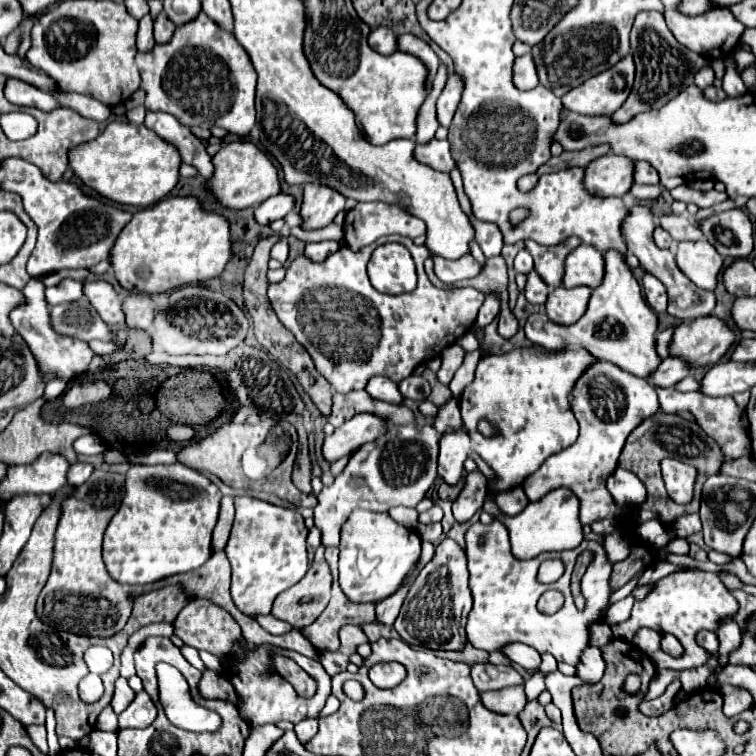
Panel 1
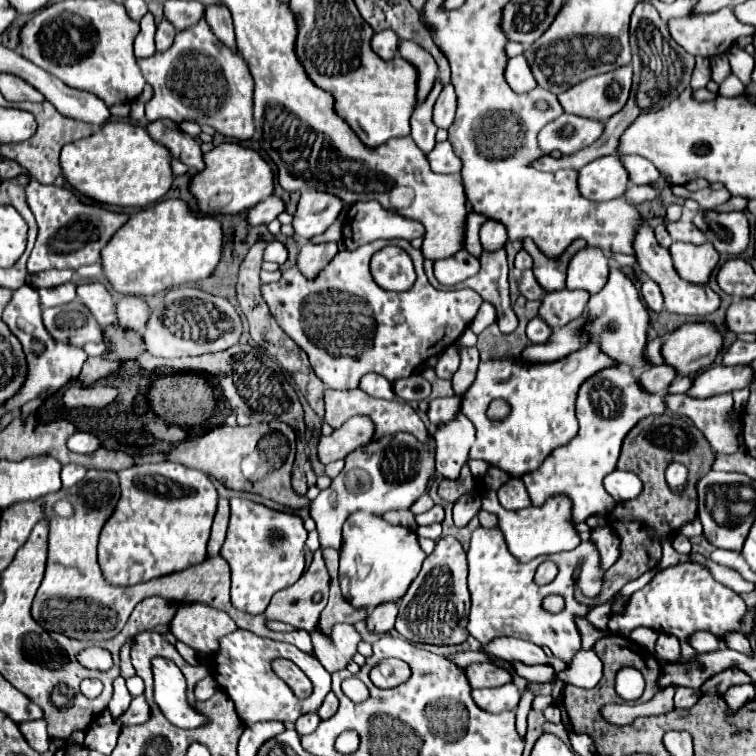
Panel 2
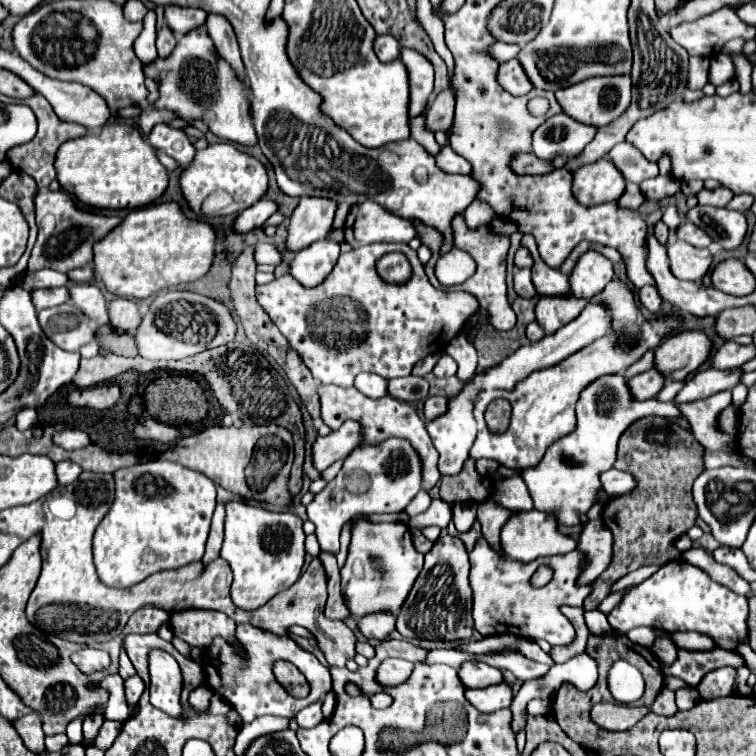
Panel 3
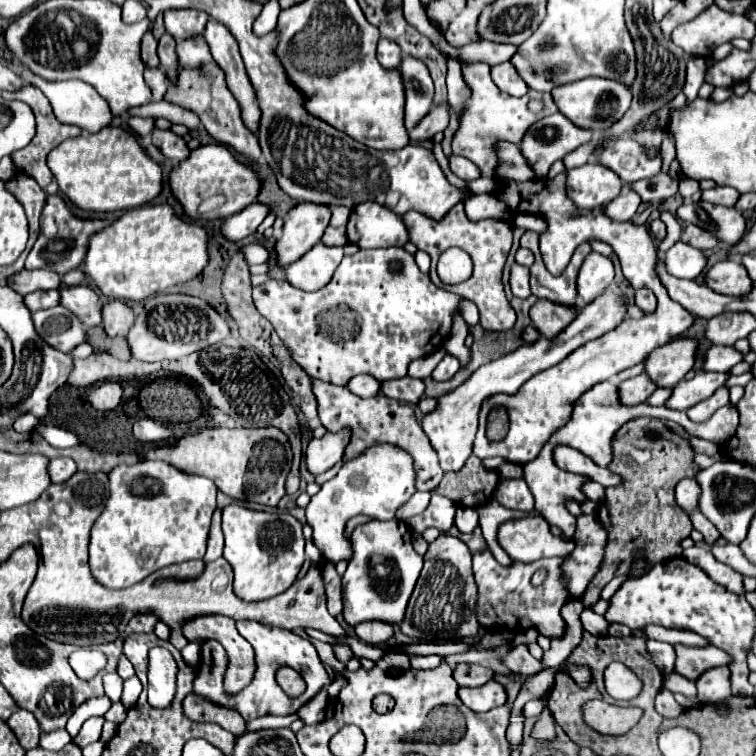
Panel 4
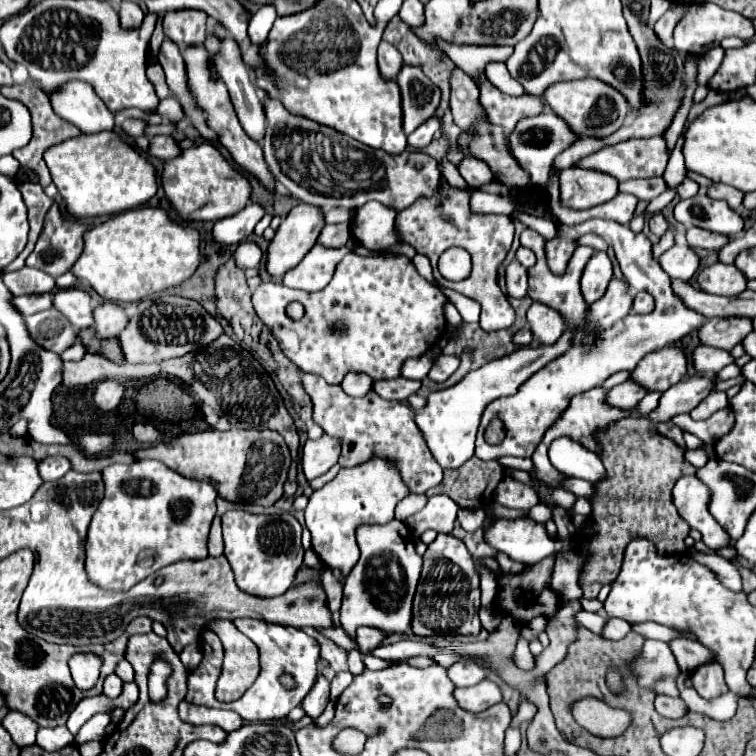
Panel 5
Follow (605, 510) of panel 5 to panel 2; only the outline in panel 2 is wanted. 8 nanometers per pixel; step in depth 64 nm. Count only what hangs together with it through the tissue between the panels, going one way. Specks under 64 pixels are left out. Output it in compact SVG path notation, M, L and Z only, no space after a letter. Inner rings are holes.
M648 416L640 420L624 438L622 452L618 458L618 468L620 470L630 470L634 472L642 484L644 490L636 500L620 502L608 518L614 520L618 528L612 528L618 538L620 538L620 558L604 572L602 578L602 590L596 598L588 598L586 604L590 608L596 608L604 602L608 602L626 582L642 576L644 572L652 570L660 558L662 558L662 544L660 540L652 540L648 536L648 528L654 528L658 536L674 536L682 526L692 522L698 512L698 502L696 502L696 482L708 472L708 464L712 466L714 452L710 444L704 440L704 436L694 428L692 422L684 422L678 416ZM672 462L680 462L682 466L688 468L688 486L684 488L684 494L676 494L668 482L666 482L666 468Z

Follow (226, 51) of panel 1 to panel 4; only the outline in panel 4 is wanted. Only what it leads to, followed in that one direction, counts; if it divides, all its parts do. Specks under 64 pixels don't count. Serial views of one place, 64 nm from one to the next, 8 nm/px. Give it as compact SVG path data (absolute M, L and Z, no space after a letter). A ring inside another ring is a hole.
M198 36L198 38L184 40L178 44L176 52L178 52L178 62L180 62L180 74L178 74L176 84L168 84L164 100L192 110L214 140L218 140L224 146L230 146L234 152L244 156L248 162L258 164L258 158L262 156L260 146L258 146L258 138L244 126L244 122L240 118L238 102L230 94L226 80L224 80L224 72L212 60L204 38ZM132 116L132 118L128 118L128 128L130 128L136 136L144 138L144 136L148 136L148 134L152 132L154 120L152 120L152 118L136 118L136 116Z

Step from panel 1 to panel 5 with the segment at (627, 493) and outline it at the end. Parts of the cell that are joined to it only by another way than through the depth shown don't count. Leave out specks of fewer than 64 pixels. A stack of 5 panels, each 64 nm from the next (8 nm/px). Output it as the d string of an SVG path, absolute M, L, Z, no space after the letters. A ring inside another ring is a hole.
M568 436L556 438L550 444L548 456L552 466L564 476L582 478L588 482L598 482L606 476L598 454L594 454L586 446L580 446L580 442L572 442L572 438Z

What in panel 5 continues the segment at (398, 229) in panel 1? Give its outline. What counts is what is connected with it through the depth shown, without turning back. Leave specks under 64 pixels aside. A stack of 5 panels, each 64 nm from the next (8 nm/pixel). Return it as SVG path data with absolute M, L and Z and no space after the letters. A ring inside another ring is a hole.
M368 202L356 210L350 222L352 236L370 250L380 250L398 242L394 232L396 212L380 202Z

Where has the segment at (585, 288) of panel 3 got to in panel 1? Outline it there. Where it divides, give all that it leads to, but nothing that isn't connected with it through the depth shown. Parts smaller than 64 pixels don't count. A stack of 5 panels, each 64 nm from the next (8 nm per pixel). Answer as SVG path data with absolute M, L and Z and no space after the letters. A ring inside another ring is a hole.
M578 246L566 258L566 274L562 284L566 288L588 286L596 288L604 280L604 256L592 246Z

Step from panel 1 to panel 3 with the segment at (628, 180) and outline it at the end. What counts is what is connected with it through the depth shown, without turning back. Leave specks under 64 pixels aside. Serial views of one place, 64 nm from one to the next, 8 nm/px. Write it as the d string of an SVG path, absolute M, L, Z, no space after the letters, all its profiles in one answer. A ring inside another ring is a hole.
M608 158L584 164L572 172L572 194L582 206L614 202L622 192L624 178Z

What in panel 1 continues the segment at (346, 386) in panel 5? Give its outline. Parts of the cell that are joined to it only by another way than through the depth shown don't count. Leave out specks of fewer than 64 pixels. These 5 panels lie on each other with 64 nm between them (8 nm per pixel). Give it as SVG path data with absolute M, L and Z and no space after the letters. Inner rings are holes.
M376 376L376 378L370 378L368 380L368 386L366 386L366 392L376 398L376 400L384 400L384 402L390 402L390 404L400 404L404 398L398 390L398 384L384 378L384 376Z

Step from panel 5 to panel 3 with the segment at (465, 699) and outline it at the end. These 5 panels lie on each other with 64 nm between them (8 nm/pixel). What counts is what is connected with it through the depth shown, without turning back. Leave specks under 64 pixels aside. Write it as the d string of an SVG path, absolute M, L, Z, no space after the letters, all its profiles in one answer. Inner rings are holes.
M504 682L480 690L466 690L464 694L468 702L480 712L494 712L500 708L508 708L512 702L512 690Z

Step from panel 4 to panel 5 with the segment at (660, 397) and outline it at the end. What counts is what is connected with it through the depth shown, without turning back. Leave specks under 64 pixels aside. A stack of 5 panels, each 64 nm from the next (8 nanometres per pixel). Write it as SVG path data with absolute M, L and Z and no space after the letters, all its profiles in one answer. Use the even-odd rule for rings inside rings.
M660 392L646 394L646 396L638 402L638 406L636 406L632 412L636 412L638 416L648 416L648 414L654 410L654 406L658 404L658 398L660 398Z

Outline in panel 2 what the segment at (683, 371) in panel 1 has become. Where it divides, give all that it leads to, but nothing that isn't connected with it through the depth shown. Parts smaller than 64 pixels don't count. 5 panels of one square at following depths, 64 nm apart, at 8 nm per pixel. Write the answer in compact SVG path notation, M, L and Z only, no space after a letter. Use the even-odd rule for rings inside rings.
M612 268L608 284L598 294L590 296L588 312L592 316L592 322L588 326L588 330L592 332L592 340L600 338L602 350L620 364L628 364L634 372L644 370L646 362L642 360L642 350L646 346L646 334L650 330L650 324L648 324L648 308L640 300L634 282L618 268ZM534 318L528 322L528 328L526 328L526 334L530 338L530 342L534 344L544 344L548 338L550 338L550 328L544 320L540 318ZM662 364L662 366L644 370L638 376L638 382L640 382L640 386L644 386L644 390L648 390L648 394L658 394L658 392L664 392L674 378L676 378L674 368Z

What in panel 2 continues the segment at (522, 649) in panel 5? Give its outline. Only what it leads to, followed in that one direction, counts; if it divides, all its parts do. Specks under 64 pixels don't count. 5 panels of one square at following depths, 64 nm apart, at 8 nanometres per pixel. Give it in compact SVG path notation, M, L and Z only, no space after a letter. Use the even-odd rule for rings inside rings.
M512 660L512 670L526 678L528 682L552 682L554 680L554 668L552 666L528 666L524 662Z

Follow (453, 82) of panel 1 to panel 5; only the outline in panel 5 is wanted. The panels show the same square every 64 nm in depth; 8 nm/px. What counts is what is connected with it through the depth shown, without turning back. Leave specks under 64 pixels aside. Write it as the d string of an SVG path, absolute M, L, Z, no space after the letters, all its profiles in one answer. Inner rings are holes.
M434 116L428 122L424 122L420 128L416 128L410 136L408 136L408 146L414 150L422 150L432 142L434 132L440 128L440 120Z

